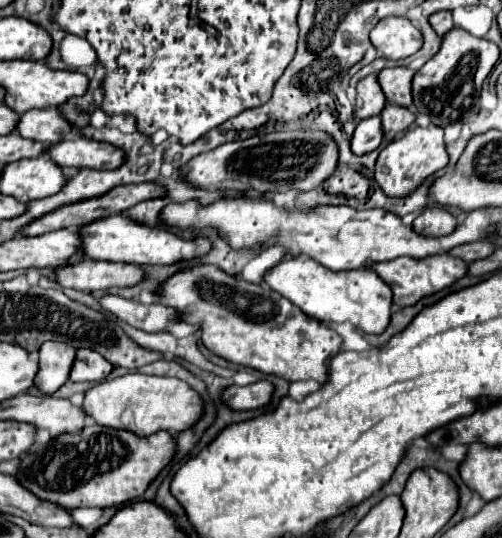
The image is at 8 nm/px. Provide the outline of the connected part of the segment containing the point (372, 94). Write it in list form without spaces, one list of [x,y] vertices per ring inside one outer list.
[[[376,75],[364,77],[364,79],[356,85],[356,89],[358,89],[358,99],[356,99],[356,107],[354,107],[354,121],[358,123],[358,121],[362,121],[362,119],[380,115],[380,111],[382,111],[384,105],[386,105],[386,99],[384,99],[382,89],[378,87]]]

